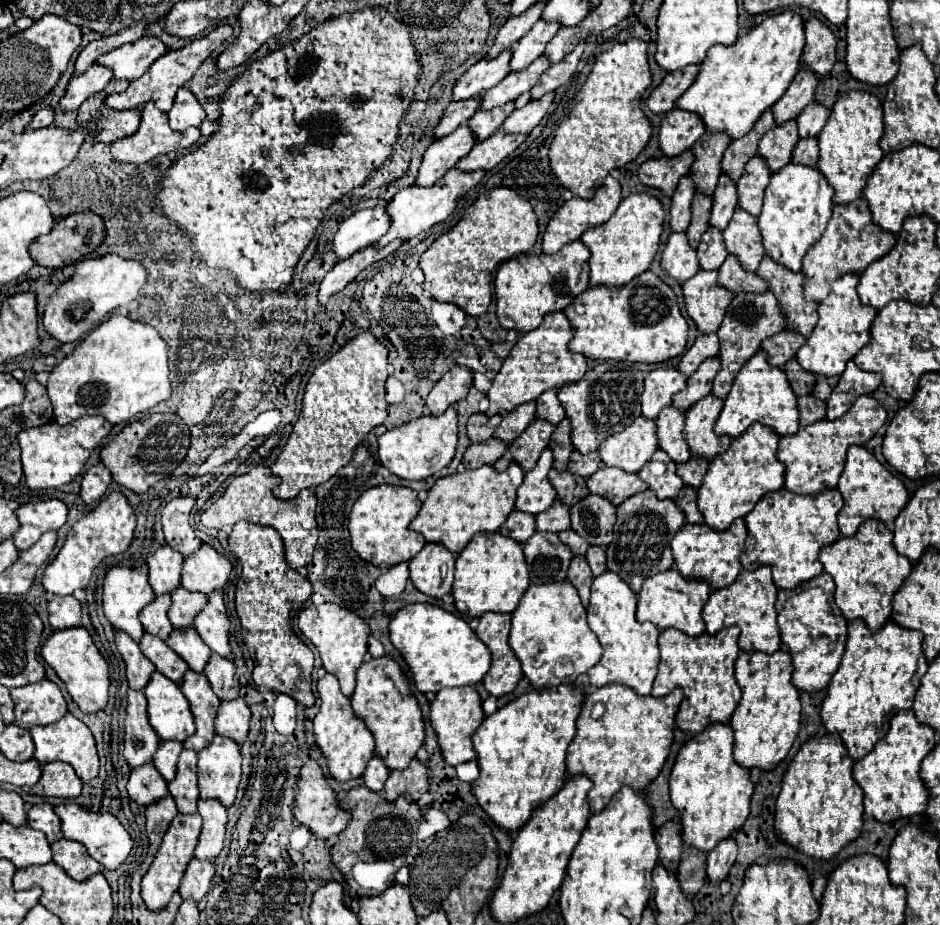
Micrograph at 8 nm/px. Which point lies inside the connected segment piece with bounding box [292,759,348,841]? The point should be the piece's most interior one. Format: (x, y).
(315, 808)

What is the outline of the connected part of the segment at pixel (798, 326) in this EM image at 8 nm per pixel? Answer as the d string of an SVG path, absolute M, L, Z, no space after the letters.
M764 257L756 269L756 275L762 277L768 283L768 289L776 295L778 307L786 317L786 329L808 339L818 321L818 305L804 299L802 273L792 273L790 269L784 269Z

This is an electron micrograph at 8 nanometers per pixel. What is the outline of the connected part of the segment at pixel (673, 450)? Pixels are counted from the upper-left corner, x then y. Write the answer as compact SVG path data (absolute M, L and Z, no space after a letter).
M670 405L668 409L660 411L660 417L656 417L656 435L658 435L658 447L672 457L674 463L686 463L692 455L688 453L688 443L684 441L684 413L674 409Z

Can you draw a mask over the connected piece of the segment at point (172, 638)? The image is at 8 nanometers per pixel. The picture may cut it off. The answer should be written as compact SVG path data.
M194 627L172 629L166 643L188 663L192 671L196 673L204 671L204 661L208 661L210 649L208 645L204 645L204 641L200 641L200 635L196 633Z

